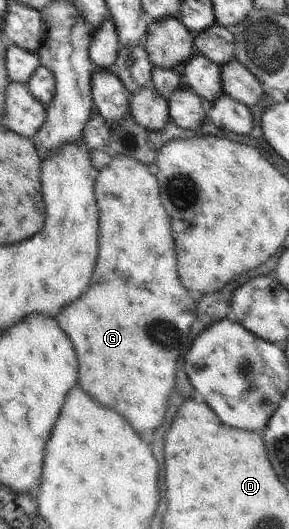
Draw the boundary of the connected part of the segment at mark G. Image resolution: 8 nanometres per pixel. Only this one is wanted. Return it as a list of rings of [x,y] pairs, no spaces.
[[[123,154],[112,157],[111,162],[98,171],[94,188],[99,210],[99,256],[95,274],[89,292],[57,316],[61,330],[69,336],[75,348],[81,388],[105,408],[119,412],[131,426],[135,426],[137,434],[143,434],[145,430],[153,432],[161,426],[175,388],[177,358],[185,336],[189,336],[191,324],[195,322],[191,294],[187,294],[179,282],[171,222],[159,200],[155,176],[146,164]]]

